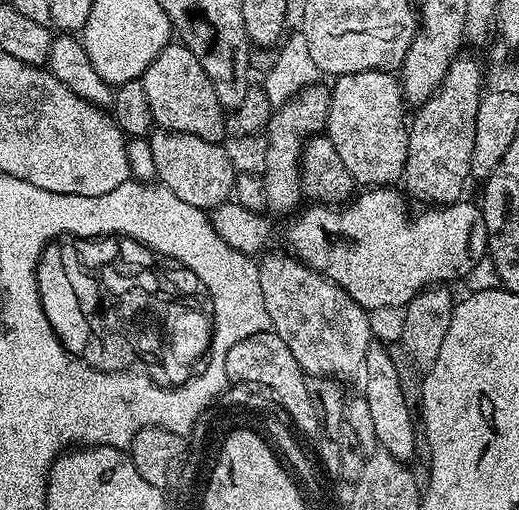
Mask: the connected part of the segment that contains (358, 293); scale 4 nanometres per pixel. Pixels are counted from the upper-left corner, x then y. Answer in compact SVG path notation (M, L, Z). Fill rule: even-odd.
M368 188L360 193L347 204L305 205L289 224L288 238L292 241L290 250L295 257L330 279L334 285L342 287L359 306L369 312L380 310L383 306L403 308L417 294L433 286L453 284L459 278L460 281L467 279L470 268L474 268L474 264L478 264L478 260L488 253L484 211L477 203L475 206L469 200L461 200L440 204L425 209L428 210L425 214L412 219L407 206L409 203L399 189Z

